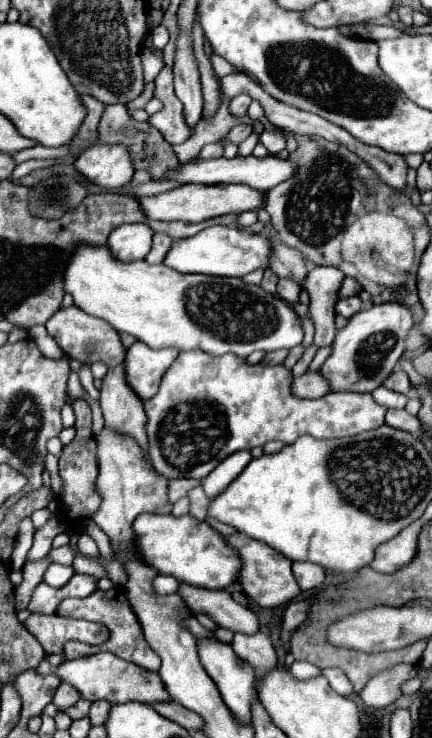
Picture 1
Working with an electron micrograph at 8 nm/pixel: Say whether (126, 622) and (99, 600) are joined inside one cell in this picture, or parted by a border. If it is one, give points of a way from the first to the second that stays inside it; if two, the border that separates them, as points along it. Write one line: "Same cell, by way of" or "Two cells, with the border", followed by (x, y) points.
Same cell, by way of (111, 614)

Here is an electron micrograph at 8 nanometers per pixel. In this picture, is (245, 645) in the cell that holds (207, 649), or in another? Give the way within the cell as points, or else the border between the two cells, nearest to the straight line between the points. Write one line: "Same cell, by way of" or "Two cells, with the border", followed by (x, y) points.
Two cells, with the border (231, 643), (234, 652), (244, 662), (253, 666), (256, 688)

